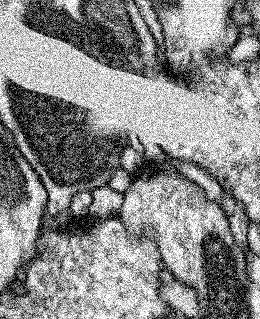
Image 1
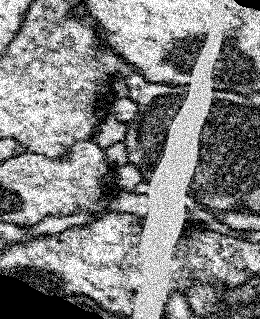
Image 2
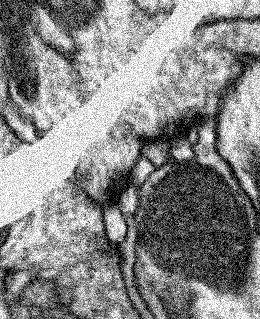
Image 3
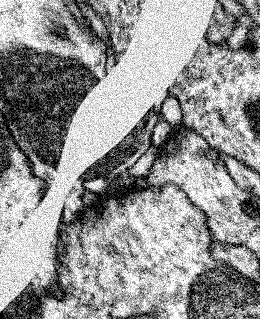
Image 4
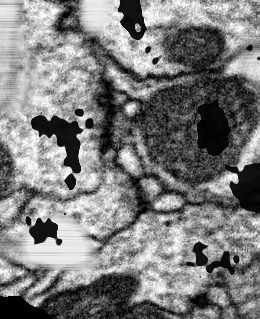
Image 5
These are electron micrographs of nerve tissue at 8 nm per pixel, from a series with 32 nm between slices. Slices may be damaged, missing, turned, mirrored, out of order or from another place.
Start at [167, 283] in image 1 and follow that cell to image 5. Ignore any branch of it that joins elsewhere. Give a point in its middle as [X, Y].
[1, 211]

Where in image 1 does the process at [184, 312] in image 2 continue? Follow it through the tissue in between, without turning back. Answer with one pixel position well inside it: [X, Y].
[247, 50]

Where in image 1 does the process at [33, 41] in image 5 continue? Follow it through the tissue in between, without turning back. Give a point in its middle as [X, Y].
[88, 275]

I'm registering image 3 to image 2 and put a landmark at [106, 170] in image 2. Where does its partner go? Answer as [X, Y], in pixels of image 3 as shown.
[126, 173]

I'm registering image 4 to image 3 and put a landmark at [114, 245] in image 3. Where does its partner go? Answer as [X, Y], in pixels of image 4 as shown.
[171, 94]

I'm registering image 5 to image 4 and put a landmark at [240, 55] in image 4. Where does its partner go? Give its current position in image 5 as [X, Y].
[191, 289]

